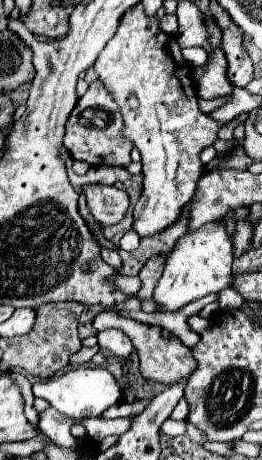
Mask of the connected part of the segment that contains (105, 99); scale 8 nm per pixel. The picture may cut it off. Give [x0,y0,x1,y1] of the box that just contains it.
[64,82,134,166]

